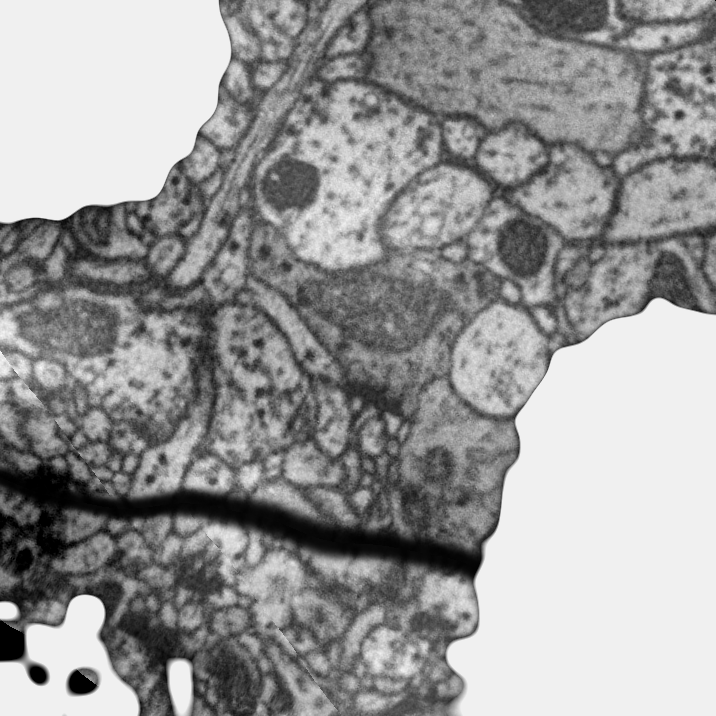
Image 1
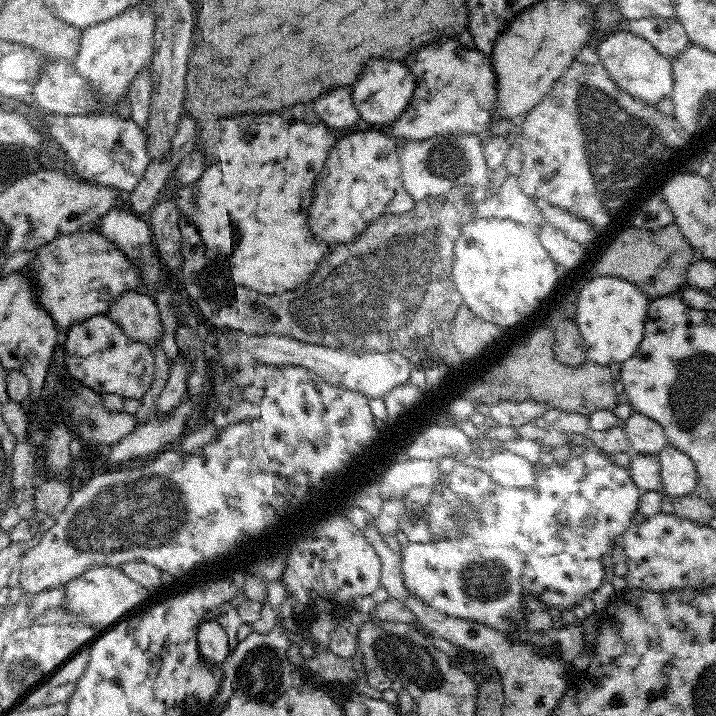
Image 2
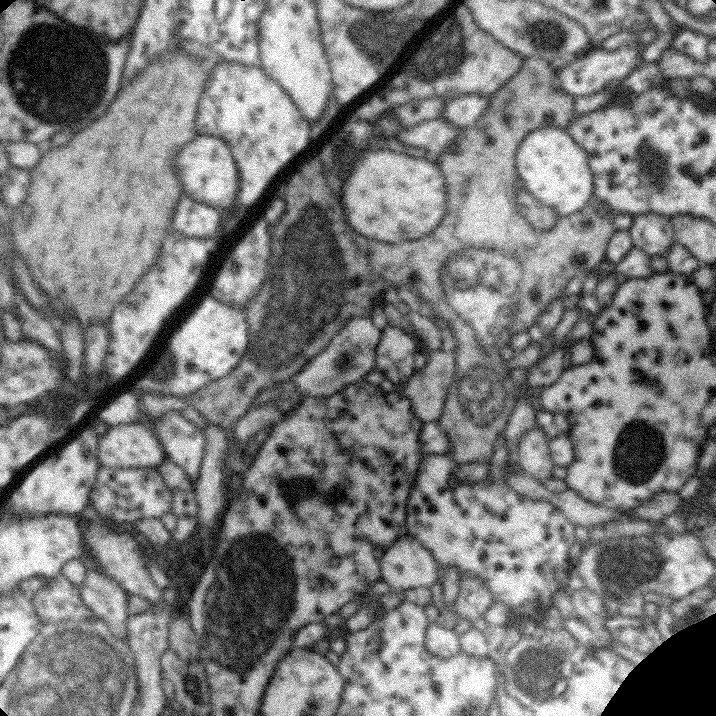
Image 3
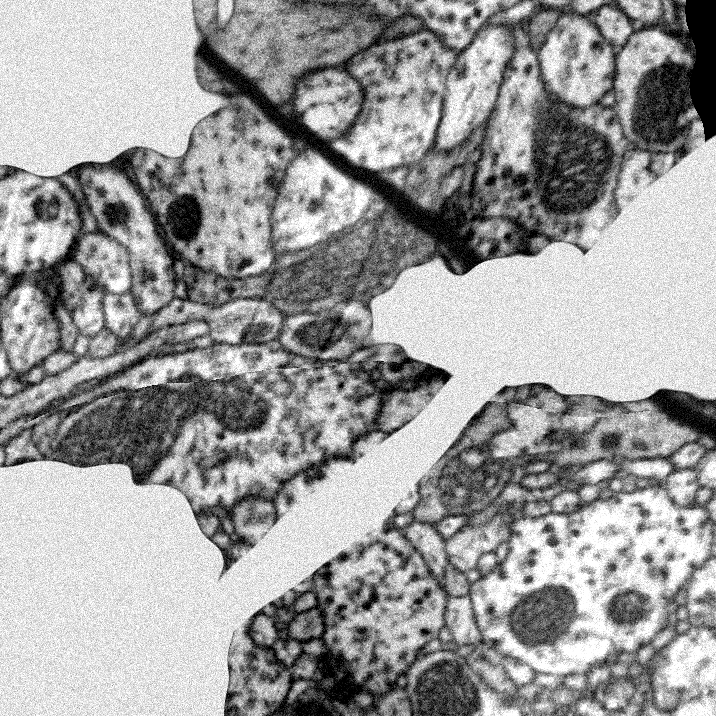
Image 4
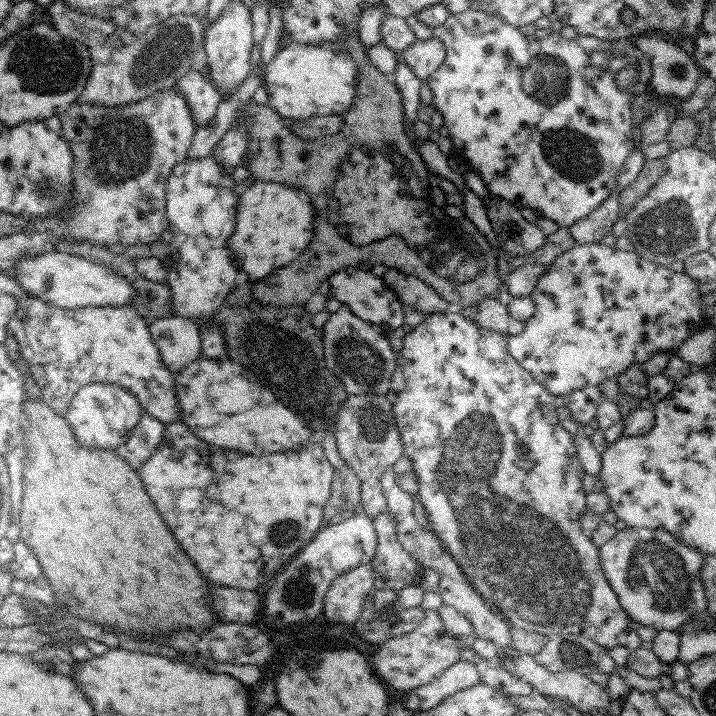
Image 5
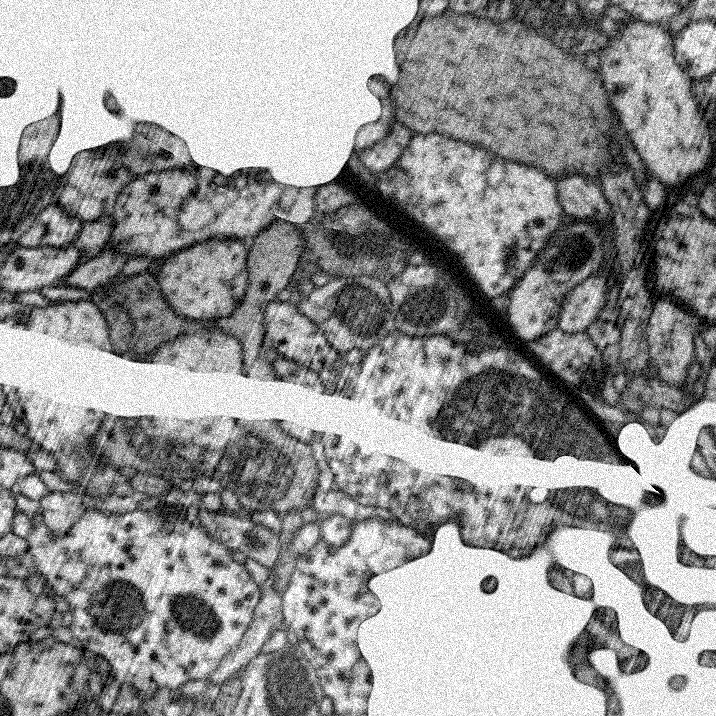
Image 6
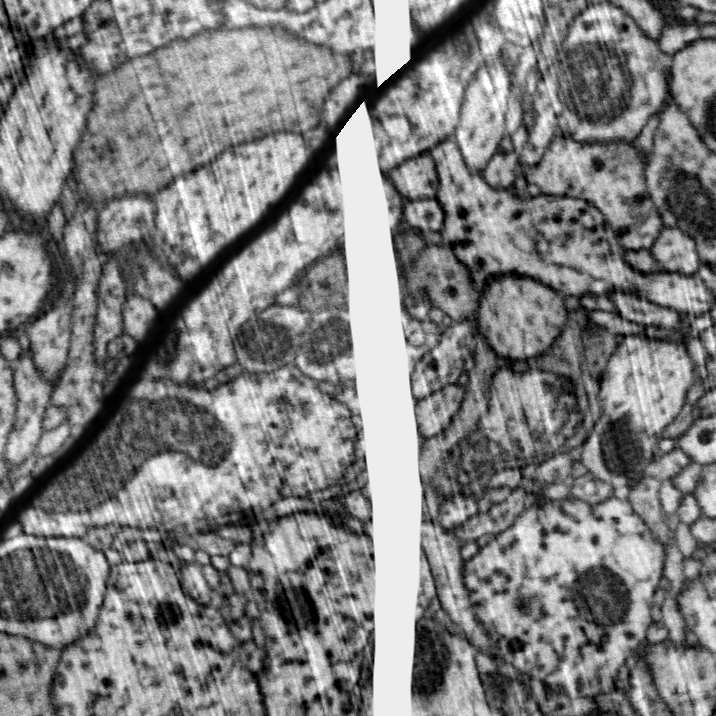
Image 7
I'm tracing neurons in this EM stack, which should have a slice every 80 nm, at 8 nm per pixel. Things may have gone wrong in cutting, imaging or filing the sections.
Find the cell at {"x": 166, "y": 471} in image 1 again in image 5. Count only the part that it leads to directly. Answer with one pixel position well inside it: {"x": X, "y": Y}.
{"x": 582, "y": 403}

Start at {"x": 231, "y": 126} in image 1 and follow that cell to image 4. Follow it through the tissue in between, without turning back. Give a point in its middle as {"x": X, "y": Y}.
{"x": 27, "y": 222}

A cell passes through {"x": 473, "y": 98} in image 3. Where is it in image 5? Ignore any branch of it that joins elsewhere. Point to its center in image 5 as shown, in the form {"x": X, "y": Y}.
{"x": 203, "y": 98}

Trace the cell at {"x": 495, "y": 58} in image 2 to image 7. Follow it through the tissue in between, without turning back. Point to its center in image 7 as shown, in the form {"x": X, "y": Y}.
{"x": 481, "y": 128}

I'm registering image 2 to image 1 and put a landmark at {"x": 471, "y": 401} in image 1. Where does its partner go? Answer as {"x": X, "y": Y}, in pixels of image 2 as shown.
{"x": 500, "y": 318}

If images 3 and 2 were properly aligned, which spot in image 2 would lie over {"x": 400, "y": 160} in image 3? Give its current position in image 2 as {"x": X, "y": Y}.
{"x": 538, "y": 256}

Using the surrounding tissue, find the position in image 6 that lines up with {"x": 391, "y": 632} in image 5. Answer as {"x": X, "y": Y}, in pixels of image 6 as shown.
{"x": 639, "y": 334}

